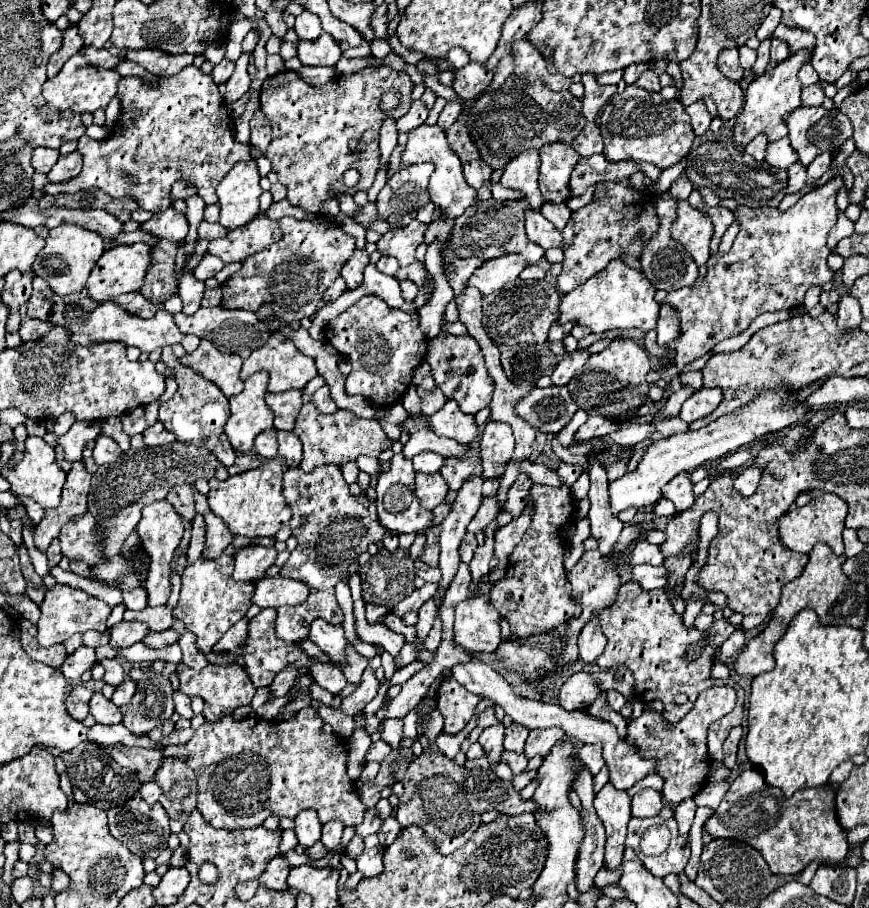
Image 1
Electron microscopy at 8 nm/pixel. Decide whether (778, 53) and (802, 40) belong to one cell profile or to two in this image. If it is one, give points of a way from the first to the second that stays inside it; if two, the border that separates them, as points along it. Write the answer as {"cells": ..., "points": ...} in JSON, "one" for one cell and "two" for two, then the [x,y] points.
{"cells":"two","points":[[772,38],[784,41],[789,46],[790,55]]}

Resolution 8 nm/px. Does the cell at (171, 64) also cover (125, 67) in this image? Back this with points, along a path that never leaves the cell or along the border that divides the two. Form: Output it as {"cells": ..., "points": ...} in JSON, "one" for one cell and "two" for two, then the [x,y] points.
{"cells":"two","points":[[126,58],[129,61],[134,61],[135,63],[138,63],[139,65],[141,65],[141,67],[144,67],[151,75],[154,75],[158,78]]}

